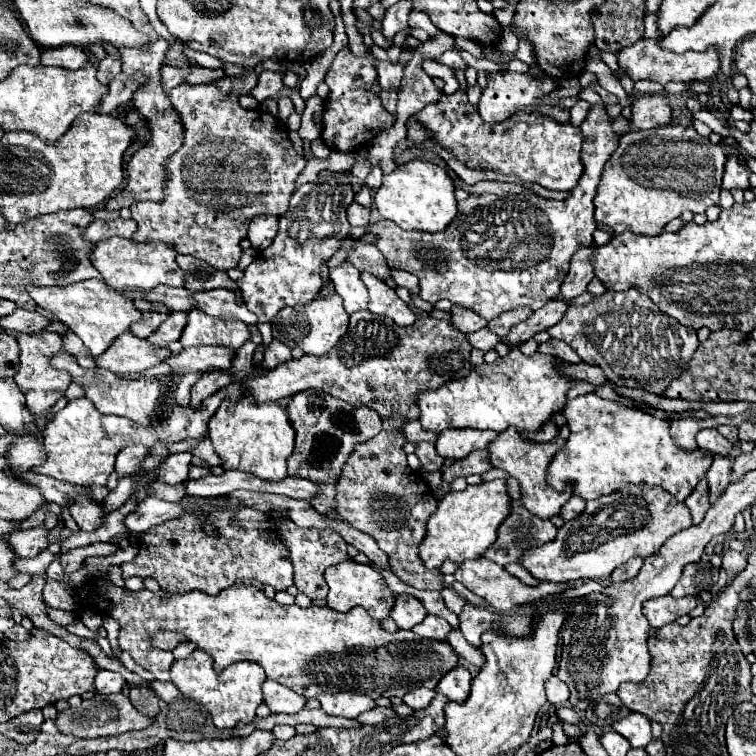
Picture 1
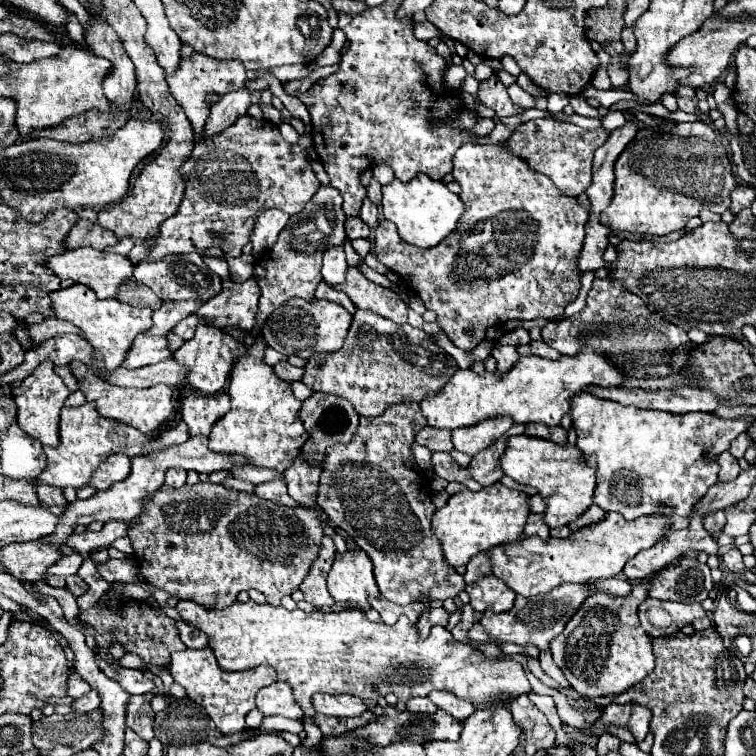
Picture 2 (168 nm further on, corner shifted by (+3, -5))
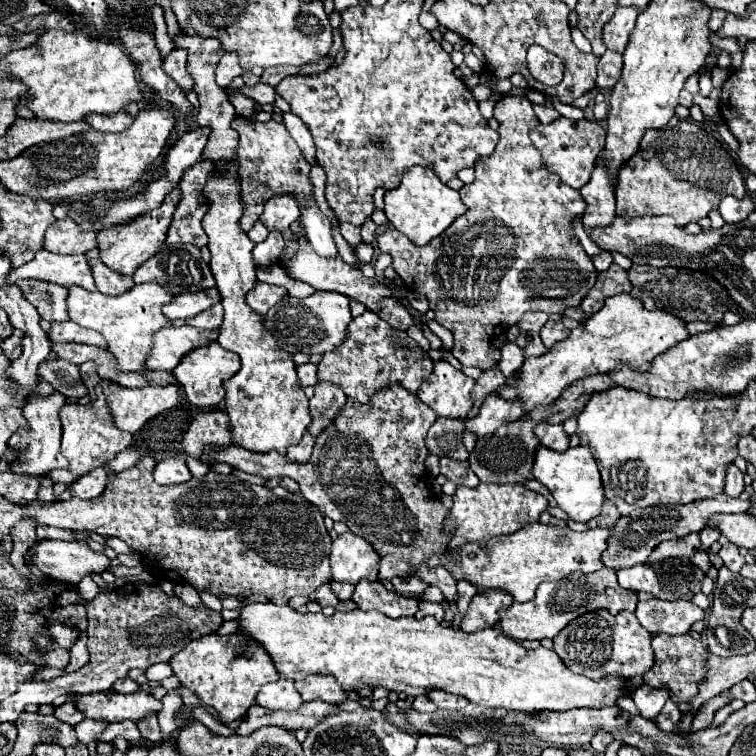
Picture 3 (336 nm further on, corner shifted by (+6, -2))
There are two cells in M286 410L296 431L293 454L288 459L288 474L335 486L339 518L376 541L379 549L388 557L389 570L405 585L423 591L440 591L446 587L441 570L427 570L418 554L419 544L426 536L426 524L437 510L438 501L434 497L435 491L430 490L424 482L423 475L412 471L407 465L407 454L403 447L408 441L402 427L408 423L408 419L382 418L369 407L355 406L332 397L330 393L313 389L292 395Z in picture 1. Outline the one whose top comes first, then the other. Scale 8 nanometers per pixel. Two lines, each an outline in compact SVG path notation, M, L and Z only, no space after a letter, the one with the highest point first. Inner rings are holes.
M307 389L292 395L286 410L296 431L293 454L288 459L288 474L318 484L336 485L353 448L377 436L382 426L382 416L377 411L355 406L321 390Z
M382 418L377 436L353 448L336 483L336 510L342 521L371 536L379 549L388 557L389 570L405 585L423 591L440 591L446 587L439 568L427 570L418 554L419 544L426 536L426 524L437 510L435 491L423 480L423 475L407 465L403 451L408 442L402 427L408 419Z

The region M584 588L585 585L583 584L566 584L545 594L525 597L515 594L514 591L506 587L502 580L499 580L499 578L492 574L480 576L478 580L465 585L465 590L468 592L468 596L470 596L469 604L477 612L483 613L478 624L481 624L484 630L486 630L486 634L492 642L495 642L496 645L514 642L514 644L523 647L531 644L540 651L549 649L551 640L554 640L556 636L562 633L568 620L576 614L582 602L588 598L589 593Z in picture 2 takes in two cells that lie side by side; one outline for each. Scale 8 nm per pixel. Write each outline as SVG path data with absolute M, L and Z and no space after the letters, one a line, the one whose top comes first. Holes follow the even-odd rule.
M492 574L480 576L478 580L466 583L465 590L470 596L472 608L477 612L491 611L495 614L513 608L517 594L506 587L502 580Z
M566 584L545 594L529 597L517 595L515 604L509 611L501 612L501 614L484 611L478 624L482 625L490 640L496 645L514 642L518 646L525 647L531 644L540 651L548 650L551 640L562 633L568 620L576 614L582 602L588 598L589 593L584 588L583 584Z

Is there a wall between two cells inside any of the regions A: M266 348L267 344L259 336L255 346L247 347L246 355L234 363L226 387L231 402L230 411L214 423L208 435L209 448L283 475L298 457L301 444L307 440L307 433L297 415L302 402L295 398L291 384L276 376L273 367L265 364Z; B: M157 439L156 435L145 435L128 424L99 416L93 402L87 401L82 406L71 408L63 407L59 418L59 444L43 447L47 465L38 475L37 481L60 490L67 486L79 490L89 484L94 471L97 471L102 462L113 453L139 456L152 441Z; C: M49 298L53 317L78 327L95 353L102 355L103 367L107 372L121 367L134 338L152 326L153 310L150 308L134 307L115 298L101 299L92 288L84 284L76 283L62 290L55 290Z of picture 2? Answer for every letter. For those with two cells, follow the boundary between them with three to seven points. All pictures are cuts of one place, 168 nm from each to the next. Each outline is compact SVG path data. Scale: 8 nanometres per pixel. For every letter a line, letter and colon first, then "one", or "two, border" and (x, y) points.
A: one
B: one
C: one

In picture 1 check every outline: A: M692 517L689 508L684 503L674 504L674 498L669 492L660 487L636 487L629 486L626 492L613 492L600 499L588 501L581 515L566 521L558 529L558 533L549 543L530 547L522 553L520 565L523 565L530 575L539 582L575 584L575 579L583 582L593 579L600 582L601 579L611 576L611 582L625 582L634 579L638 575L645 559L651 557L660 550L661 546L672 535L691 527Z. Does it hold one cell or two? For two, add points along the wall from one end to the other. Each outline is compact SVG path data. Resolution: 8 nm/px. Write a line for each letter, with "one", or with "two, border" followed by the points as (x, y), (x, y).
A: two, border (643, 560), (640, 557), (631, 557), (609, 575)

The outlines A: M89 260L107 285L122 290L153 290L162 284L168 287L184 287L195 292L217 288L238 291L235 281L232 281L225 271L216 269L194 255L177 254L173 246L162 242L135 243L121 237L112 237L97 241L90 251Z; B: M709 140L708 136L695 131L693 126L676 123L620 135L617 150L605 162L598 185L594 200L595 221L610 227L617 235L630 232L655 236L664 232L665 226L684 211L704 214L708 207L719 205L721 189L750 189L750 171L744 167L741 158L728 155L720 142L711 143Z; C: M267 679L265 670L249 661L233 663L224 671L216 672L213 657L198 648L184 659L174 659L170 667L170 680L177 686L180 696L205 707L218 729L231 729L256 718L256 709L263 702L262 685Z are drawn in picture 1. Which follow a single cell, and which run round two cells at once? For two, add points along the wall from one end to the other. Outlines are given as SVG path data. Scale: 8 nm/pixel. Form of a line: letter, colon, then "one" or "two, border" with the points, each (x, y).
A: two, border (177, 254), (174, 259), (183, 271), (184, 282), (182, 286)
B: two, border (728, 155), (725, 160), (721, 180), (722, 188)
C: one

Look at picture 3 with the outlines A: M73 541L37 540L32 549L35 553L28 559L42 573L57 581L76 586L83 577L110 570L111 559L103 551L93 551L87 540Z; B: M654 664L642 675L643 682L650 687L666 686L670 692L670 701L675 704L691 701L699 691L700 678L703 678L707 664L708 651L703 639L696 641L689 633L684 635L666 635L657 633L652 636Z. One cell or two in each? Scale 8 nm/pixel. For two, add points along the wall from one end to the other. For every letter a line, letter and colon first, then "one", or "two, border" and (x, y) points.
A: one
B: one

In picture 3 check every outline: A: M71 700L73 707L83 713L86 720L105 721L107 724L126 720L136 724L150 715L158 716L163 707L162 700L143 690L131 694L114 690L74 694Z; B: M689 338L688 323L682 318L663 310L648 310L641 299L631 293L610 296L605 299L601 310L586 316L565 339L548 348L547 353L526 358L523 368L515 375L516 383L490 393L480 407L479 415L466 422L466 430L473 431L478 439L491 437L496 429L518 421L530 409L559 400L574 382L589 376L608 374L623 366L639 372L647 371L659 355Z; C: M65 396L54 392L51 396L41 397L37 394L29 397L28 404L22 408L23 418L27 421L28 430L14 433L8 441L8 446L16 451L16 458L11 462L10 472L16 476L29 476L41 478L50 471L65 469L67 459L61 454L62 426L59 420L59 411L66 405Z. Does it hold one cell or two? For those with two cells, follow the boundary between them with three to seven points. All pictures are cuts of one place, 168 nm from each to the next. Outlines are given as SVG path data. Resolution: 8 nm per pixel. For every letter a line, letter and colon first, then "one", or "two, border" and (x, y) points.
A: one
B: two, border (496, 392), (507, 400), (516, 400), (526, 411)
C: one

